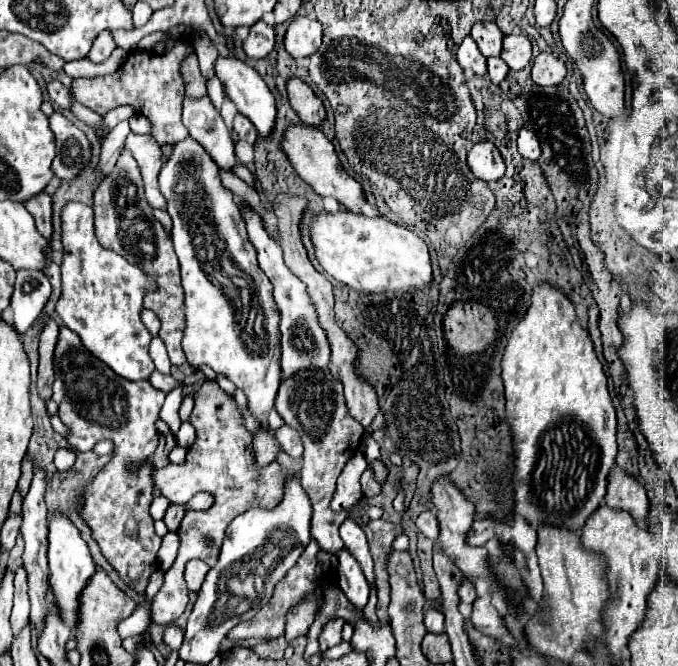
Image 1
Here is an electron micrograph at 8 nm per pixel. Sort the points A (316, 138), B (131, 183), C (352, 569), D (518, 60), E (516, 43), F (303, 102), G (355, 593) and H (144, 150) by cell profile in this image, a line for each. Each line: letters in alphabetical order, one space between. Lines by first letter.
A
B
C G
D E
F
H

